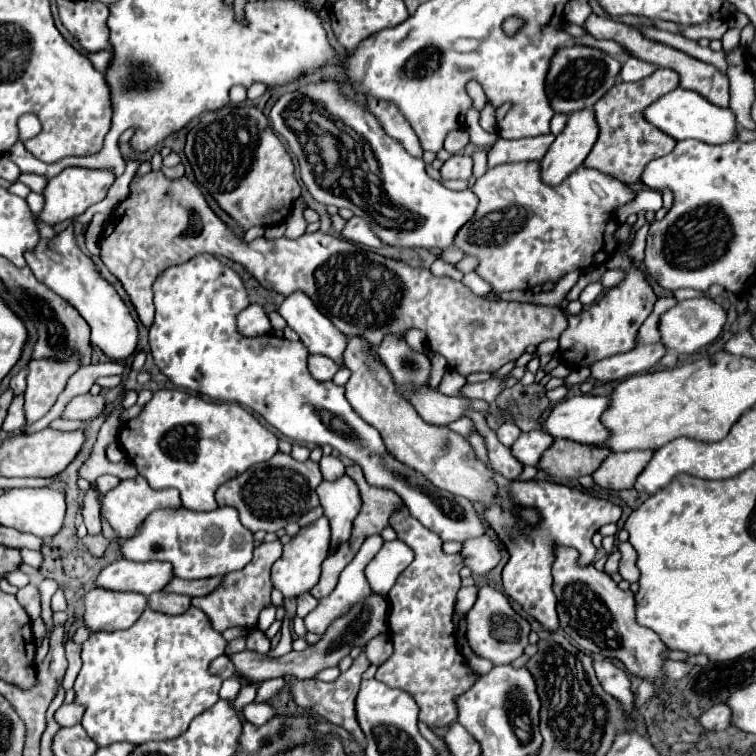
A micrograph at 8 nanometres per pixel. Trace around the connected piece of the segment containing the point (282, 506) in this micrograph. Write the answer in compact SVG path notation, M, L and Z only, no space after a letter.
M277 452L271 460L255 464L241 476L225 482L217 490L215 498L219 506L233 506L239 512L239 520L247 530L277 532L289 522L297 522L311 508L319 506L319 496L315 488L321 484L321 480L323 478L319 472L319 464L315 464L313 460L297 462L291 454Z

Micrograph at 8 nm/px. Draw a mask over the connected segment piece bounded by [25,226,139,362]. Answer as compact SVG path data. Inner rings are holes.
M71 226L65 228L63 232L55 234L53 238L41 238L39 244L31 252L25 252L25 260L27 260L27 266L33 270L33 274L35 274L35 278L39 282L43 282L55 294L59 294L65 302L69 302L87 320L87 324L91 326L91 344L93 346L99 346L111 360L117 360L117 362L119 360L127 360L137 350L139 334L137 334L137 324L135 324L133 316L129 314L129 308L119 298L115 288L101 276L97 264L87 254L83 254L83 250L77 246L75 232L73 232Z

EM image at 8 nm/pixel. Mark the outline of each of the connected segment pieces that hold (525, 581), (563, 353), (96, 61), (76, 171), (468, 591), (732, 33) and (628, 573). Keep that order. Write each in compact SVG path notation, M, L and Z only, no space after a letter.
M473 428L467 440L473 446L475 456L491 470L493 482L497 484L497 494L501 494L501 498L509 502L513 500L511 502L513 506L521 506L529 510L535 508L537 514L541 516L537 524L529 524L525 518L519 518L519 514L513 508L503 508L497 502L485 506L485 512L483 512L485 524L489 524L495 530L497 538L503 542L503 546L509 552L509 562L503 568L503 588L507 596L519 602L525 608L525 612L535 620L539 620L545 628L557 630L559 626L557 612L555 612L557 598L553 594L553 576L551 576L557 548L561 546L575 548L581 554L579 564L583 568L593 564L597 548L593 546L591 538L601 526L609 522L617 522L621 518L621 508L605 498L595 498L587 494L581 488L573 488L573 486L565 486L549 480L505 480L505 476L501 476L497 470L491 468L485 438L479 434L477 428Z
M615 252L607 260L607 266L609 268L629 268L629 274L621 284L607 290L601 300L597 300L583 312L569 314L567 310L563 310L569 320L569 328L559 338L559 358L563 364L567 364L571 368L583 368L583 366L587 368L597 360L609 358L613 354L629 352L631 348L635 348L639 328L645 322L645 318L651 314L653 304L657 300L657 296L653 294L653 288L645 280L645 276L633 266L633 262L625 254Z
M102 50L101 52L90 54L88 58L97 70L104 73L112 61L113 54L110 50Z
M67 168L61 174L57 174L55 178L51 178L43 190L43 198L45 198L45 208L41 210L39 218L47 224L57 224L69 218L77 218L79 214L83 214L89 206L93 206L95 202L101 202L109 190L109 186L113 184L115 176L111 172L101 172L101 170L87 170L87 168Z
M471 586L471 588L461 588L459 594L457 594L457 608L455 612L461 614L461 612L469 612L477 600L477 586Z
M737 28L727 30L721 42L723 42L723 50L725 50L725 54L733 52L733 50L739 46L739 30L737 30Z
M621 542L619 552L621 552L619 574L627 582L637 582L639 580L639 568L637 568L637 552L635 552L635 548L631 548L629 542Z

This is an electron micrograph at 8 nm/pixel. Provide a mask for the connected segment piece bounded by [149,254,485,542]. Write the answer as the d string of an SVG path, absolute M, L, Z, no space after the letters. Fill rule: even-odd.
M199 254L185 264L165 268L153 284L153 294L155 294L153 300L157 312L155 312L155 322L149 330L149 344L155 364L175 386L193 390L197 395L209 397L211 400L236 403L251 412L257 412L273 428L277 428L281 434L285 434L291 440L313 442L317 446L329 444L331 448L335 448L337 452L359 464L365 474L365 480L371 486L397 492L405 502L405 506L409 508L409 514L417 518L425 528L435 532L441 540L465 542L473 536L485 534L485 524L469 500L443 492L441 488L435 488L421 472L409 468L407 464L391 456L381 440L381 434L373 426L365 424L353 412L351 404L345 398L345 388L335 386L331 380L319 382L309 374L307 370L309 352L301 342L291 342L287 338L277 338L277 336L249 338L237 332L237 314L249 306L249 298L241 276L233 268L225 266L211 254Z

